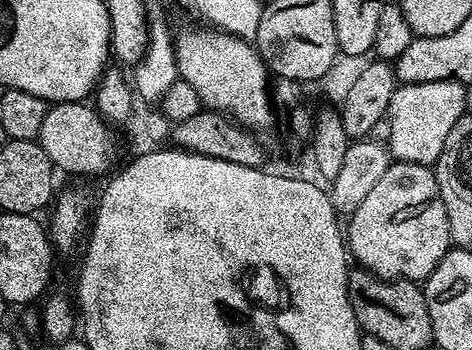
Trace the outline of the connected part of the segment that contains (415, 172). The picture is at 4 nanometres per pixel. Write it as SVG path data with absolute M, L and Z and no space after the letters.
M395 161L384 172L384 176L380 176L379 182L368 191L368 196L363 202L360 203L360 208L356 208L356 212L349 215L347 225L344 230L344 238L348 243L349 253L352 255L359 267L363 270L369 270L371 274L374 274L377 278L389 278L391 280L396 278L405 278L407 282L421 283L427 276L436 268L436 264L440 264L447 252L452 248L450 240L450 229L448 228L448 216L446 215L446 209L444 208L444 200L440 196L440 188L438 187L438 181L434 175L433 169L430 166L422 166L419 162L400 162Z

